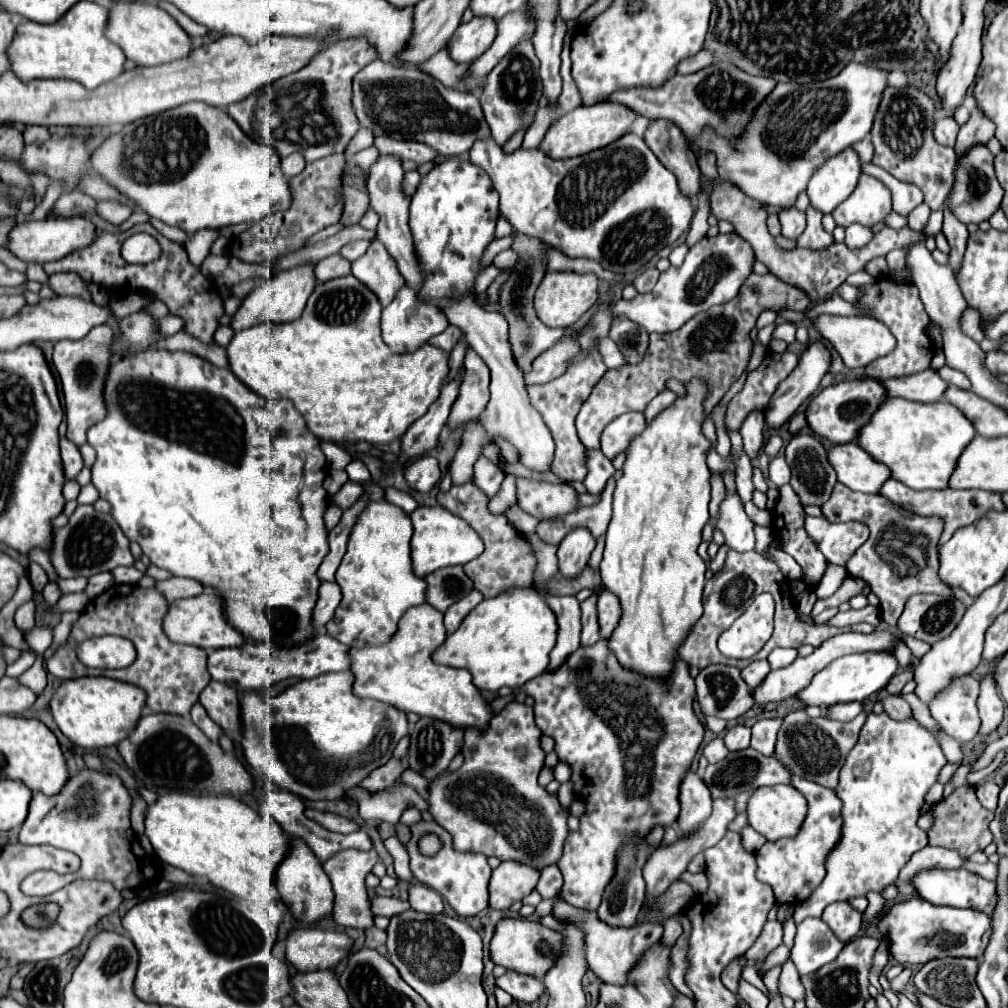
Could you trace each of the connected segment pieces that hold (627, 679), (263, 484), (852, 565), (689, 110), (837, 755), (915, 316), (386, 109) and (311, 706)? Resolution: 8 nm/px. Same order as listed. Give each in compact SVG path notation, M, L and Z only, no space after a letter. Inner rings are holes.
M597 641L593 647L577 649L555 673L537 675L521 689L535 699L535 723L545 735L555 739L559 759L571 763L575 793L587 805L579 833L569 833L563 857L557 863L565 879L561 897L573 907L597 909L603 889L615 871L615 851L623 843L625 835L647 833L655 825L667 827L677 821L679 787L705 733L705 725L693 711L693 677L689 675L685 661L677 659L673 685L667 689L657 681L649 681L637 673L621 669L613 653L607 649L607 641Z
M145 351L137 353L133 357L115 359L109 365L109 373L105 379L103 399L107 407L107 415L103 421L93 425L87 431L87 443L97 451L93 471L93 485L99 491L99 497L107 499L111 503L111 517L117 521L121 531L129 537L129 541L137 541L143 549L143 553L153 561L153 565L163 567L171 571L177 577L189 577L197 579L201 585L209 585L217 589L225 599L225 609L231 625L239 629L245 637L253 641L267 641L267 643L279 643L279 645L295 645L313 635L311 627L311 611L317 601L317 567L321 565L325 553L329 553L327 545L327 529L323 527L323 513L327 509L327 493L321 487L325 479L325 455L321 451L319 439L309 433L305 419L297 413L293 403L289 399L269 401L265 397L259 397L259 393L253 393L247 389L229 369L219 369L211 365L209 361L191 355L191 353L171 353L171 351ZM243 415L249 415L257 425L257 433L251 439L245 439L245 419ZM147 527L149 537L141 537L139 529Z
M837 483L829 501L821 505L823 515L829 521L861 521L869 527L869 541L863 543L847 563L847 573L867 581L869 589L879 597L881 619L887 625L897 625L903 605L911 595L933 593L945 599L954 598L953 591L945 587L937 575L937 543L943 533L943 521L939 517L921 517L893 505L887 497L855 493Z
M721 61L691 75L673 75L659 87L619 89L617 93L611 93L607 99L613 103L623 103L637 115L643 115L651 121L653 119L673 121L683 129L685 135L697 135L701 127L711 125L717 133L733 137L743 131L757 105L769 95L773 87L775 87L773 79L753 77L749 73L743 73L729 61Z
M793 711L783 719L783 725L779 729L775 759L779 759L785 767L789 767L797 775L803 775L823 787L835 789L839 771L845 763L845 757L857 743L857 737L859 737L859 731L861 731L865 719L867 719L867 713L861 713L853 721L841 725L841 723L829 721L825 717L811 719L805 715L805 711Z
M885 275L879 277L877 283L869 283L861 287L861 297L855 301L859 309L863 309L869 317L883 321L893 337L897 339L895 349L885 355L875 359L865 367L865 375L877 377L879 381L887 381L891 377L903 377L911 373L919 373L931 367L931 357L933 357L933 343L927 335L927 325L929 325L929 315L923 309L923 303L919 299L917 287L913 283L905 281L895 281L893 277Z
M373 61L369 67L361 69L353 79L353 109L357 113L357 119L363 127L373 129L375 135L387 135L393 139L405 139L405 141L421 141L429 143L433 149L437 149L441 155L457 157L461 153L469 153L473 147L473 141L491 137L489 125L485 121L483 109L479 99L473 93L461 93L457 89L449 89L441 85L435 77L429 77L417 67L395 67L385 61Z
M333 671L333 673L323 673L319 677L313 677L309 681L299 681L299 683L287 687L285 691L281 691L279 695L275 695L271 699L261 695L259 691L243 693L243 697L241 697L241 747L243 747L247 763L255 771L265 773L277 787L287 789L287 791L291 791L291 793L307 799L307 801L339 801L339 799L343 799L347 795L347 791L353 789L353 787L359 787L363 783L363 779L367 779L373 769L385 765L391 759L399 739L407 735L407 717L405 717L405 713L401 709L397 709L393 705L385 705L385 703L375 701L375 699L355 697L351 693L351 685L353 685L353 673L351 671L337 671L337 673Z

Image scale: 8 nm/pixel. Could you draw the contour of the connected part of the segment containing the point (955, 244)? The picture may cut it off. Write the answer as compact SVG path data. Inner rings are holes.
M943 207L943 211L945 211L943 233L945 233L947 241L949 241L949 253L947 253L949 263L947 263L947 265L949 265L949 267L953 269L953 273L957 275L957 269L961 269L961 257L965 255L965 245L967 245L967 239L969 239L969 231L967 231L967 227L965 227L961 221L957 221L957 219L949 213L947 207Z

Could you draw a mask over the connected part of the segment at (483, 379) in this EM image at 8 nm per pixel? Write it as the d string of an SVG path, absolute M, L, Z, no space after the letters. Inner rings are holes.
M467 347L465 351L465 379L459 391L457 401L451 407L451 415L447 419L447 427L451 431L463 427L473 417L485 411L489 403L489 369L477 353Z

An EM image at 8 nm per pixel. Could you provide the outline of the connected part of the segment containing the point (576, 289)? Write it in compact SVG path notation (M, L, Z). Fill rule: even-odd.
M549 273L541 279L533 307L537 317L549 327L573 327L597 301L597 285L599 279L595 275L579 275L579 273Z

